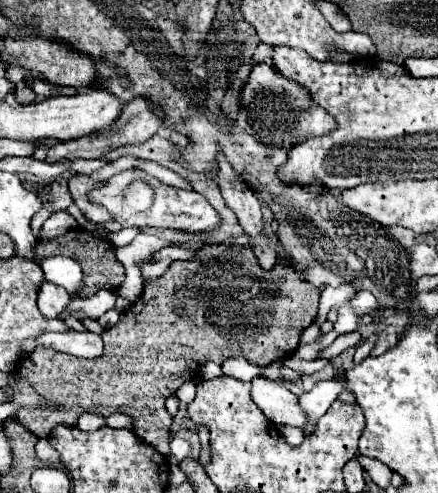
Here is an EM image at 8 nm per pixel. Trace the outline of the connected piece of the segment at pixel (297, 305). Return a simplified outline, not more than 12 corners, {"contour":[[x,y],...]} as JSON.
{"contour":[[204,245],[144,285],[102,357],[34,349],[62,411],[128,413],[168,455],[166,397],[206,361],[294,355],[320,289],[278,257]]}

